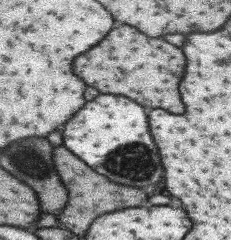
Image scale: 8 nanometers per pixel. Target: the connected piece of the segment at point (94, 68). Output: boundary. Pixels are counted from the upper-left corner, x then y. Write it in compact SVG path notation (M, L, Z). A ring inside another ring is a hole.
M134 26L112 30L106 42L82 54L82 58L78 58L78 74L104 94L122 94L142 102L142 106L164 108L172 114L186 112L186 104L180 96L180 82L186 74L186 54L182 48L162 38L150 38Z

